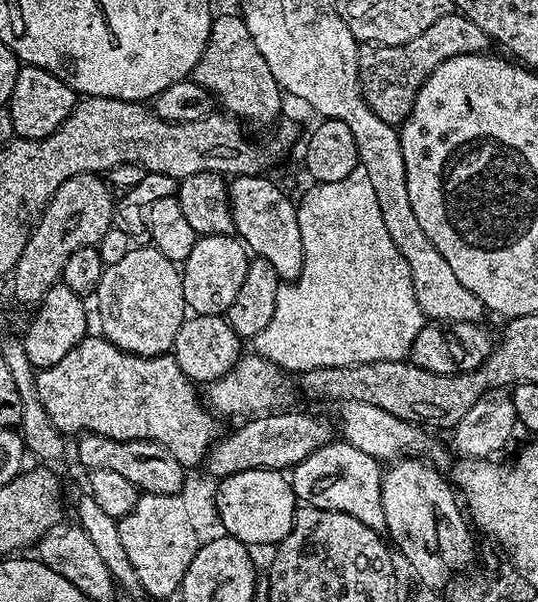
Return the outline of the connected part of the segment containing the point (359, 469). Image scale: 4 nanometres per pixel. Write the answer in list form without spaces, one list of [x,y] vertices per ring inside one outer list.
[[[332,441],[290,468],[289,478],[300,504],[322,511],[343,511],[349,517],[357,517],[361,525],[369,525],[369,529],[382,532],[387,526],[383,508],[384,474],[380,460],[369,457],[369,453],[361,453],[361,449],[346,441]]]

